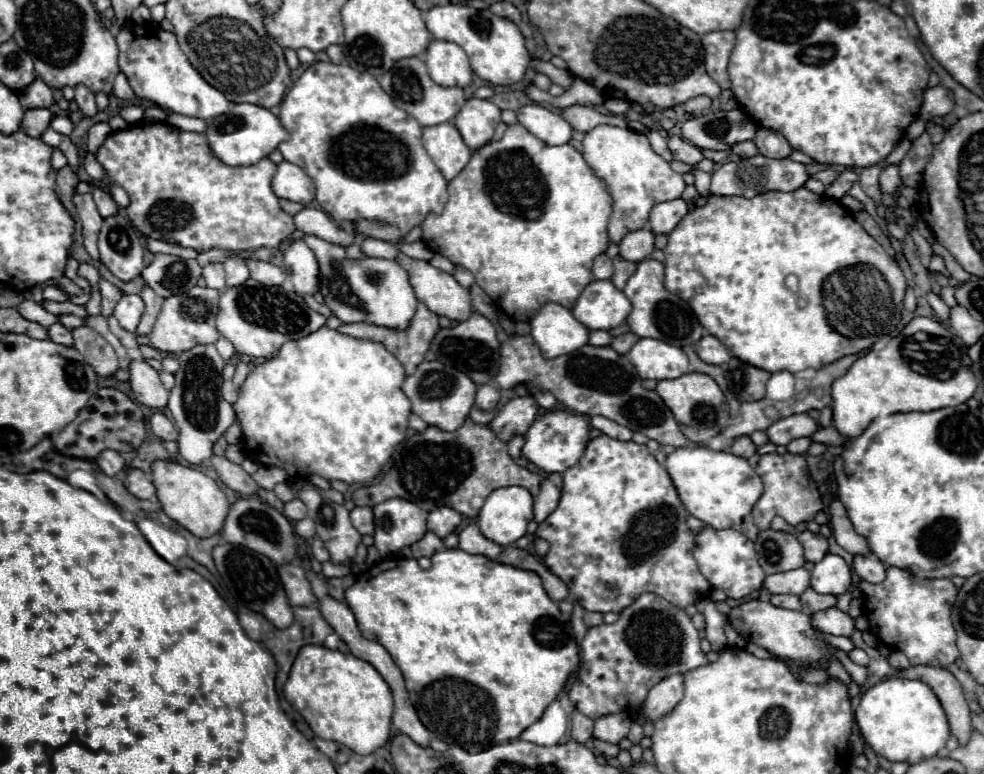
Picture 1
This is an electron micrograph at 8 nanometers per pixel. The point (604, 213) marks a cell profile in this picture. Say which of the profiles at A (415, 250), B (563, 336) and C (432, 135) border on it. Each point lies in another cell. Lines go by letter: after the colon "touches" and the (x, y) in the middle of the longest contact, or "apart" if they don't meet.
A: touches (427, 246)
B: touches (546, 303)
C: touches (463, 167)

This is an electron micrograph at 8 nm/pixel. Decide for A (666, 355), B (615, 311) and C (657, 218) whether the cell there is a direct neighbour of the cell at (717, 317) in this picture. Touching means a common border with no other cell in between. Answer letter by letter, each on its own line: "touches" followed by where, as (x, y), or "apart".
A: apart
B: apart
C: touches (679, 220)

